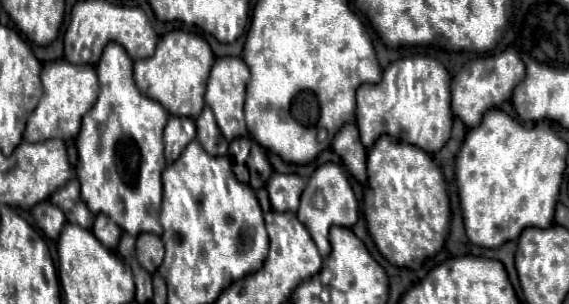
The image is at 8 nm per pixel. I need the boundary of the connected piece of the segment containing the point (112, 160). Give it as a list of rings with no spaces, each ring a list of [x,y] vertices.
[[[109,43],[105,47],[99,63],[97,63],[97,75],[99,75],[99,97],[93,105],[93,109],[83,117],[81,133],[77,137],[77,179],[81,183],[81,199],[87,203],[87,207],[97,215],[105,213],[109,215],[123,231],[129,235],[139,233],[163,233],[159,215],[161,215],[161,173],[165,169],[165,157],[163,157],[163,129],[169,119],[167,111],[161,107],[161,103],[145,97],[137,85],[133,83],[133,59],[129,59],[127,51],[119,43]]]

